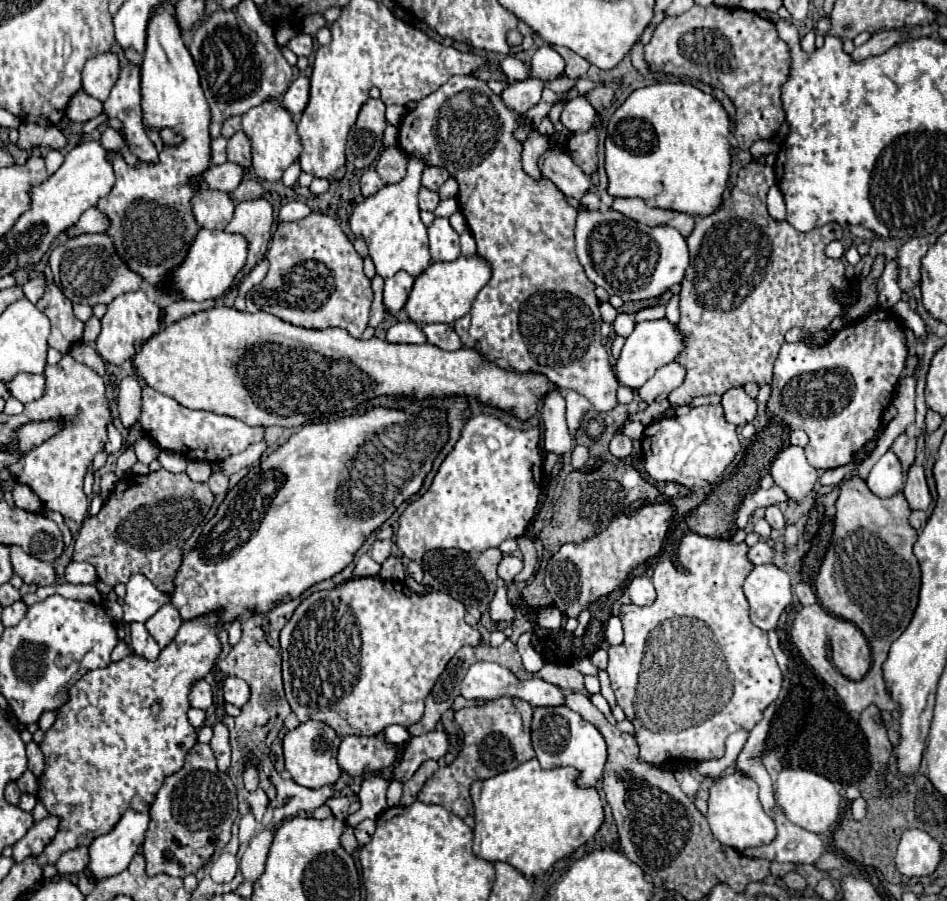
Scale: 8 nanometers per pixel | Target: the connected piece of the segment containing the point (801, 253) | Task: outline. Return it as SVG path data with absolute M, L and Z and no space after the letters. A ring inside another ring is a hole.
M750 162L746 164L740 172L738 172L738 182L736 186L730 190L730 196L722 202L720 210L710 214L710 216L704 216L702 220L696 222L696 228L692 230L692 234L686 238L688 242L688 248L690 248L690 266L684 274L684 280L680 284L680 332L684 336L684 350L680 352L678 356L678 362L682 366L686 366L686 380L680 388L672 390L668 400L676 406L682 406L682 404L688 404L694 396L706 396L706 394L724 394L726 390L730 388L736 388L736 386L744 386L748 382L758 382L758 384L770 384L772 382L772 368L774 368L774 362L776 362L776 356L784 344L784 334L798 326L798 328L804 328L808 332L818 332L818 330L826 330L830 326L830 322L842 314L842 306L832 298L832 294L836 290L846 290L848 288L848 280L844 276L844 264L840 260L832 260L824 254L824 248L826 244L830 244L832 240L842 240L842 228L840 224L836 222L830 222L826 226L820 226L820 228L814 228L810 232L796 232L786 220L772 220L772 216L768 216L768 210L766 210L766 194L770 190L770 186L776 184L776 176L774 176L774 170L772 166L768 164L760 164L760 162Z

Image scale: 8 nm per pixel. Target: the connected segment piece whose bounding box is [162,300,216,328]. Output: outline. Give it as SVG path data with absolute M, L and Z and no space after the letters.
M176 300L176 302L172 302L172 304L164 310L164 314L162 314L162 328L168 326L168 324L172 324L172 322L176 322L176 320L180 320L180 318L184 318L184 316L196 314L196 312L200 312L200 310L208 310L208 308L212 308L212 306L216 306L216 300L204 300L204 302Z

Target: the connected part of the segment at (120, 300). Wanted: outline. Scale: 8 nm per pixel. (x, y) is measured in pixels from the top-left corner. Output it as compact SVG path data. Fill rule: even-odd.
M142 290L116 296L108 304L108 312L102 318L102 332L96 340L98 354L110 364L122 364L124 360L130 360L136 352L136 346L160 330L160 314L160 306L148 300L148 296Z

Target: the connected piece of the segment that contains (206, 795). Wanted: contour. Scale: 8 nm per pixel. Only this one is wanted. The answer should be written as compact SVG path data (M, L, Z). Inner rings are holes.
M196 742L186 756L186 764L164 780L150 806L150 826L142 844L148 876L170 874L184 878L186 874L194 874L214 852L220 852L228 844L236 818L236 786L228 774L220 770L216 780L216 758L210 746Z

